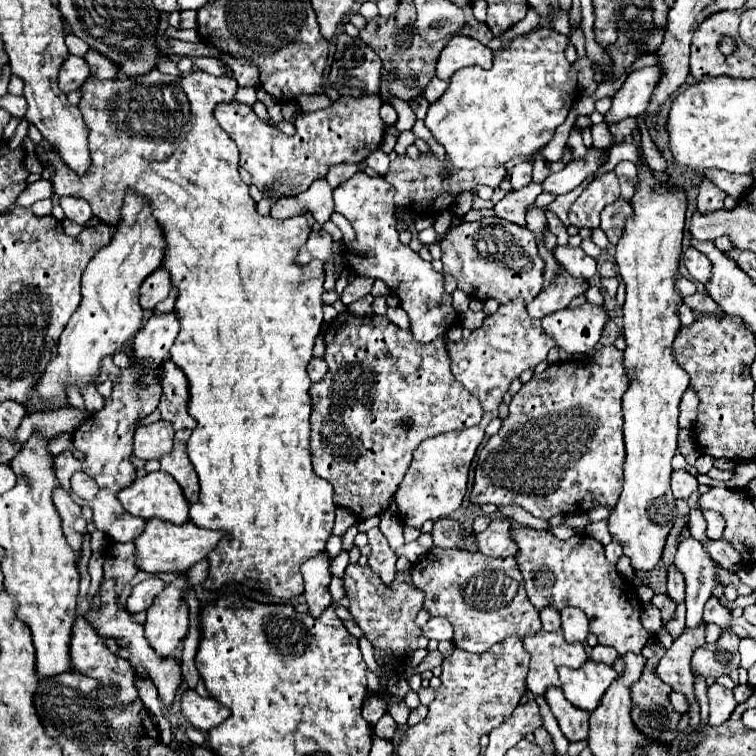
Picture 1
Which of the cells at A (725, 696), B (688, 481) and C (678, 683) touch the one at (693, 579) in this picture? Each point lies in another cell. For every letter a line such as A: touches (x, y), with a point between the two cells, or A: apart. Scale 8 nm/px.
A: apart
B: apart
C: touches (694, 627)

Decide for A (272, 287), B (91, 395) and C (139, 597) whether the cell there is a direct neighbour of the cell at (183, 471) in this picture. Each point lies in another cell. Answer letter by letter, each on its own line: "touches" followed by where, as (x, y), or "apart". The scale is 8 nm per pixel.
A: touches (193, 467)
B: apart
C: apart

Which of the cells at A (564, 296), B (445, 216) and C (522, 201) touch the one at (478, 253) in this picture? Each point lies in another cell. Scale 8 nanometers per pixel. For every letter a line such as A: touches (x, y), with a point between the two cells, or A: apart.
A: touches (535, 296)
B: touches (444, 235)
C: touches (510, 221)

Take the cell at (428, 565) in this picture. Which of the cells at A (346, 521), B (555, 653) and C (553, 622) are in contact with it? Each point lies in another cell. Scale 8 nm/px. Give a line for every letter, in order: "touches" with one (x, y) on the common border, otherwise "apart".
A: apart
B: touches (532, 634)
C: touches (540, 619)

